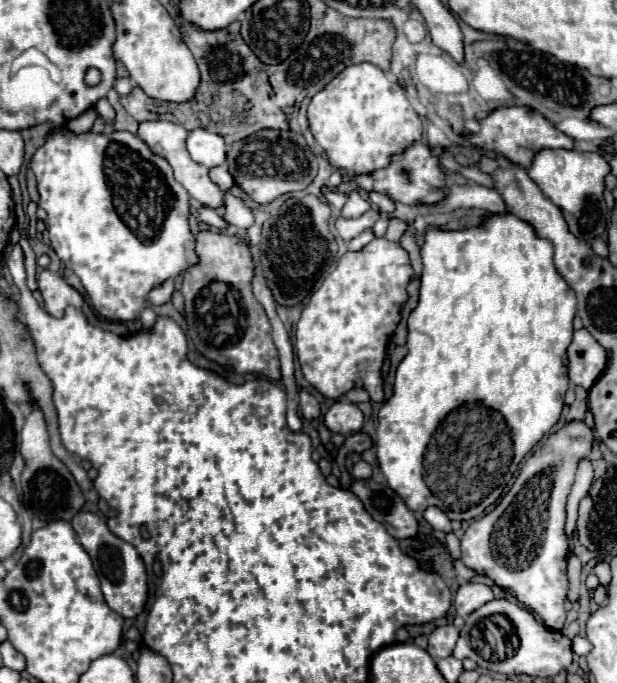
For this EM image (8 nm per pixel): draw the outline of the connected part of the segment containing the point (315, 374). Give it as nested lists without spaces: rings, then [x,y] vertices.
[[[380,237],[368,243],[358,253],[348,251],[346,255],[342,255],[334,273],[330,273],[324,279],[322,287],[310,297],[300,321],[296,323],[296,351],[306,381],[316,387],[324,397],[340,399],[350,389],[364,387],[370,393],[370,401],[384,401],[380,367],[388,339],[400,321],[400,309],[406,301],[406,285],[410,283],[410,279],[412,267],[408,261],[408,253],[398,243]]]

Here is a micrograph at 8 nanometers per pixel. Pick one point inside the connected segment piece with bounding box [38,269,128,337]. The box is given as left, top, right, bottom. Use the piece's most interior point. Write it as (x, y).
(57, 294)

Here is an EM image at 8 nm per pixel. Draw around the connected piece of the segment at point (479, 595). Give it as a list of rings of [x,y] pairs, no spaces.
[[[464,583],[464,585],[460,585],[460,589],[454,597],[454,607],[456,607],[456,613],[460,617],[466,617],[472,611],[476,611],[478,607],[482,607],[484,603],[492,601],[492,599],[494,599],[494,593],[488,585]]]

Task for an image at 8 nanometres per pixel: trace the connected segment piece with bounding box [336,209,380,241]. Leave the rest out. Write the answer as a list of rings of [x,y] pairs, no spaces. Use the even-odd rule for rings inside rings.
[[[370,209],[370,211],[366,211],[366,213],[364,213],[362,217],[358,217],[358,219],[344,219],[344,217],[340,217],[340,219],[336,221],[336,229],[338,229],[338,233],[340,233],[340,237],[342,237],[344,241],[350,241],[350,239],[358,237],[362,231],[372,229],[378,219],[380,219],[378,209]]]

